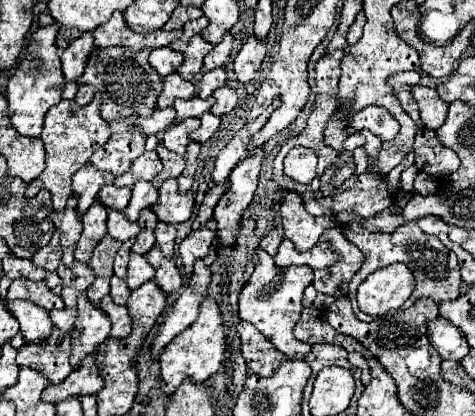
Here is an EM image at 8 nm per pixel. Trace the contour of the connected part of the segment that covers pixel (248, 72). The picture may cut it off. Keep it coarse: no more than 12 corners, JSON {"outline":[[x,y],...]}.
{"outline":[[250,36],[234,58],[242,84],[250,82],[266,56],[264,40]]}

